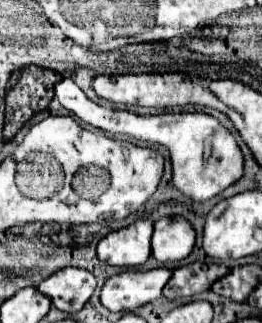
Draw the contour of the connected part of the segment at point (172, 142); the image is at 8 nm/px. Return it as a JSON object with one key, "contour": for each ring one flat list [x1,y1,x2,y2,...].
{"contour":[[63,79,55,85,55,97,59,99,59,103,69,109,71,113,75,113,79,119,83,119,85,123,103,129,109,135,127,135,127,137,135,137,141,141,155,141,161,143,169,149,171,153,171,163,173,163,173,183,175,187,189,199,193,201,207,201,215,195,219,195,223,189,227,189,229,185,233,185,241,175,243,175,243,153,235,141,235,137,231,135,231,131,227,131,213,115,207,113,163,113,163,115,137,115,131,113,127,109,115,109,111,105,97,105,91,99,85,97,85,93,75,85,73,79]]}

